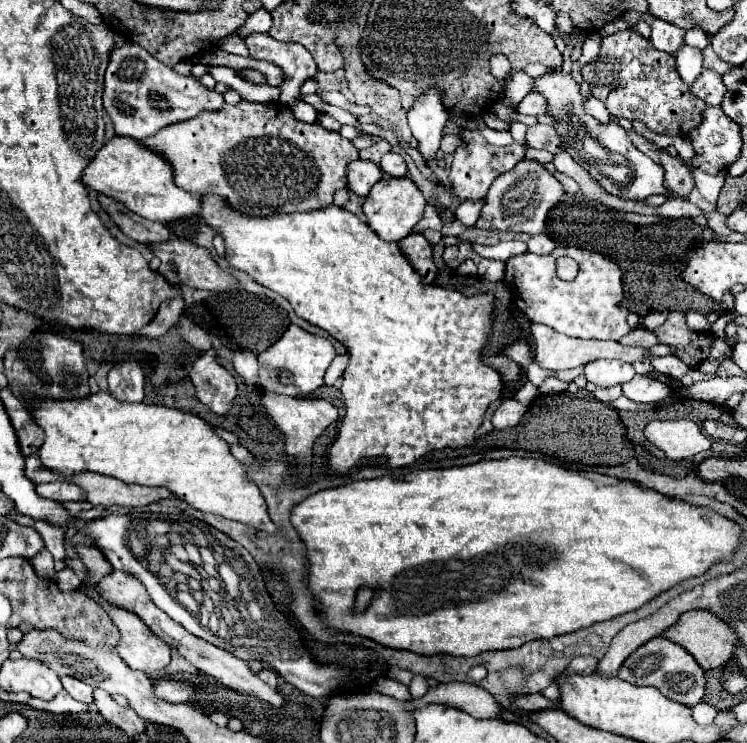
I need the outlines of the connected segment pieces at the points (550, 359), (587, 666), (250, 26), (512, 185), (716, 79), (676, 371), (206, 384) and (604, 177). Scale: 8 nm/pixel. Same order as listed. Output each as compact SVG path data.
M530 324L532 332L532 342L534 342L534 360L538 362L540 368L546 370L570 370L576 366L584 366L596 358L618 358L624 362L634 362L634 360L644 360L646 350L642 348L624 348L618 342L602 342L602 340L580 340L580 338L570 338L564 334L554 332L552 328L544 324Z
M576 656L566 672L576 672L576 674L592 674L598 668L598 660L594 656Z
M261 8L254 14L249 15L246 24L244 24L242 28L238 28L236 34L238 34L240 38L246 38L246 36L250 36L250 34L254 34L254 32L268 32L270 24L272 24L271 14Z
M522 160L516 164L516 168L504 172L504 176L496 178L496 184L492 184L480 218L476 222L476 228L482 230L496 230L496 232L526 232L530 236L544 232L548 212L552 210L552 204L564 196L562 184L542 168L540 162L534 160Z
M702 70L700 78L696 80L696 84L692 84L690 92L696 98L704 100L708 106L720 106L724 92L726 92L726 86L722 84L720 74L716 74L714 70Z
M662 356L662 358L652 358L650 360L654 370L660 372L660 374L666 374L666 376L672 376L672 378L682 378L684 374L690 372L690 368L676 356Z
M215 350L204 352L190 369L188 376L196 386L198 400L214 414L226 414L236 396L236 380L217 361Z
M552 70L540 78L534 78L532 92L538 92L548 102L548 116L552 116L558 124L554 130L562 138L562 148L578 162L600 186L620 198L628 200L644 200L652 194L666 194L664 188L664 168L654 164L646 154L642 154L628 138L626 130L616 122L600 122L594 116L584 112L586 98L582 96L580 84L572 78L572 74L564 74L562 70Z

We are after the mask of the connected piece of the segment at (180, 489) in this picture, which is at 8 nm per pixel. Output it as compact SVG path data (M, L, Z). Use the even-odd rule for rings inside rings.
M96 392L84 400L50 400L50 398L36 398L28 404L32 418L44 430L46 440L38 450L38 458L44 468L52 470L54 474L74 476L80 472L96 472L104 476L118 478L126 484L144 484L144 486L164 486L180 500L188 502L192 508L200 512L220 514L228 520L236 520L248 526L254 526L264 532L274 532L272 520L268 520L264 498L256 484L248 482L244 466L230 454L228 444L216 436L210 424L202 418L160 406L160 404L146 404L146 402L120 402L110 392Z

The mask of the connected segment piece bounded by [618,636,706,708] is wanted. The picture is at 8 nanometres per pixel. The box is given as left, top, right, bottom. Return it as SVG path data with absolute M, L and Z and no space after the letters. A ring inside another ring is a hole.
M662 636L652 638L650 642L642 644L636 652L632 652L624 660L624 664L618 672L618 678L632 682L634 686L654 686L666 698L680 702L688 708L696 706L702 700L704 688L706 688L704 670L696 664L696 660L692 660L692 656L688 656L688 652L684 652L684 648L680 648L678 644L670 644L670 640L664 640Z

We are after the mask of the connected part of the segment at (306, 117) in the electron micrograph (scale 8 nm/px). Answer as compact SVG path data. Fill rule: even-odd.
M306 102L292 104L292 106L288 106L288 110L290 110L292 116L294 116L296 120L300 120L300 122L316 122L316 118L318 118L316 110L314 110L310 104L306 104Z

